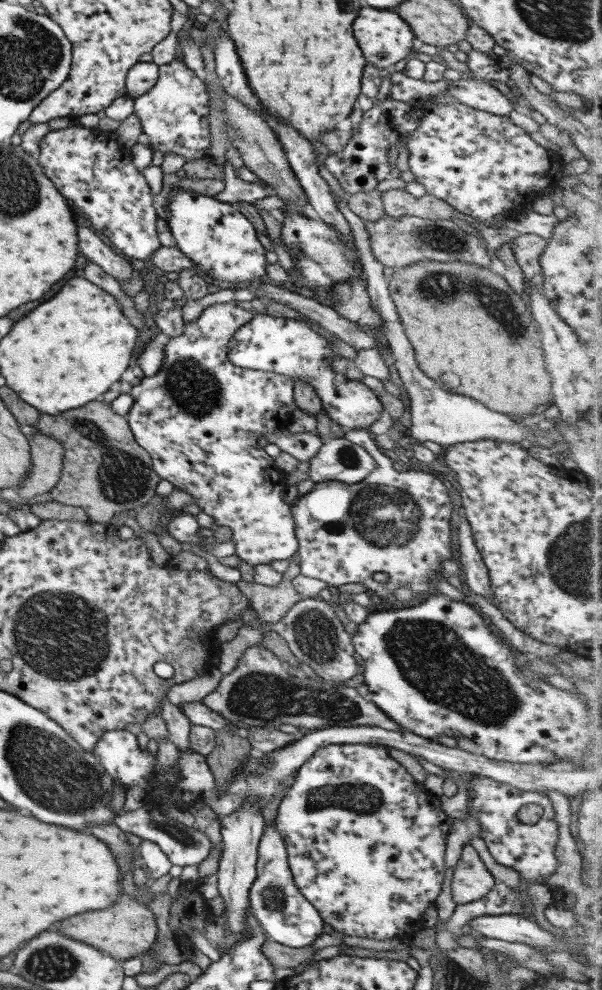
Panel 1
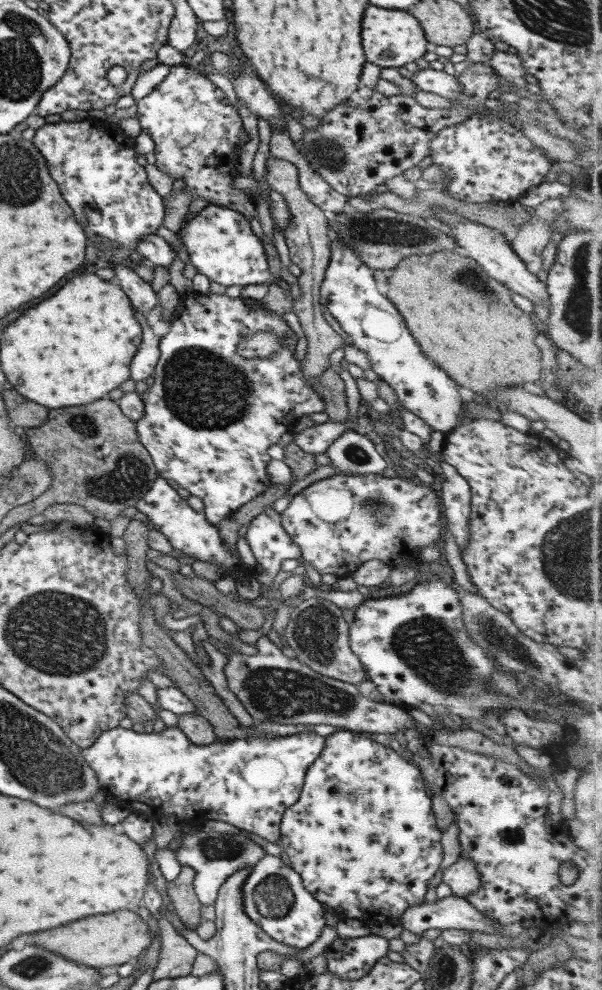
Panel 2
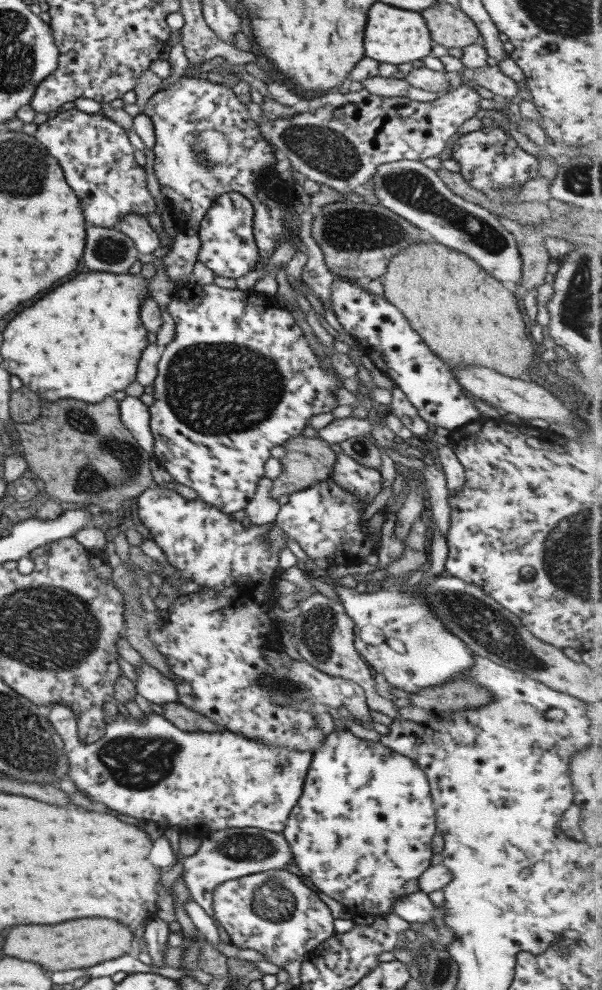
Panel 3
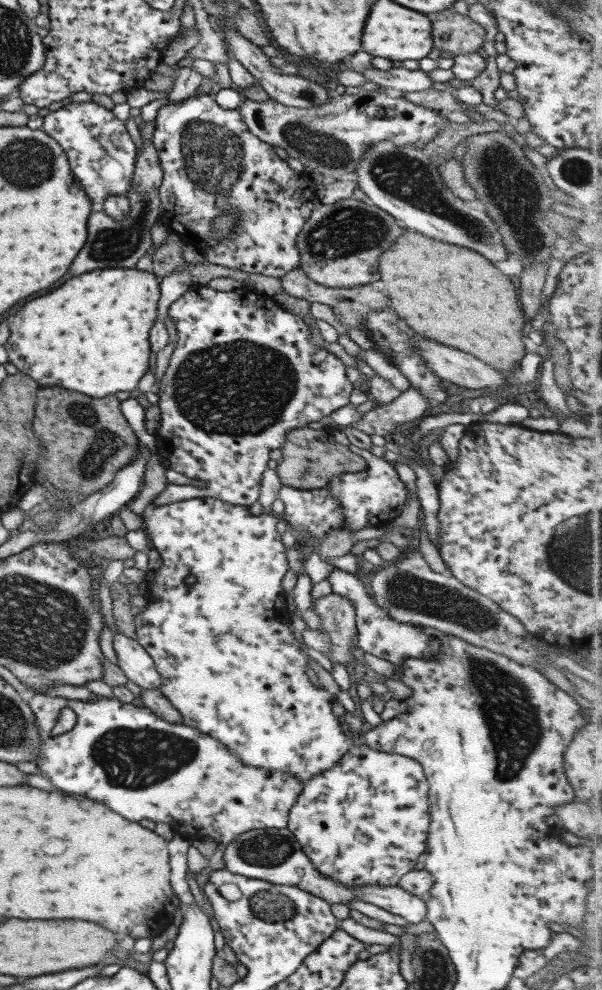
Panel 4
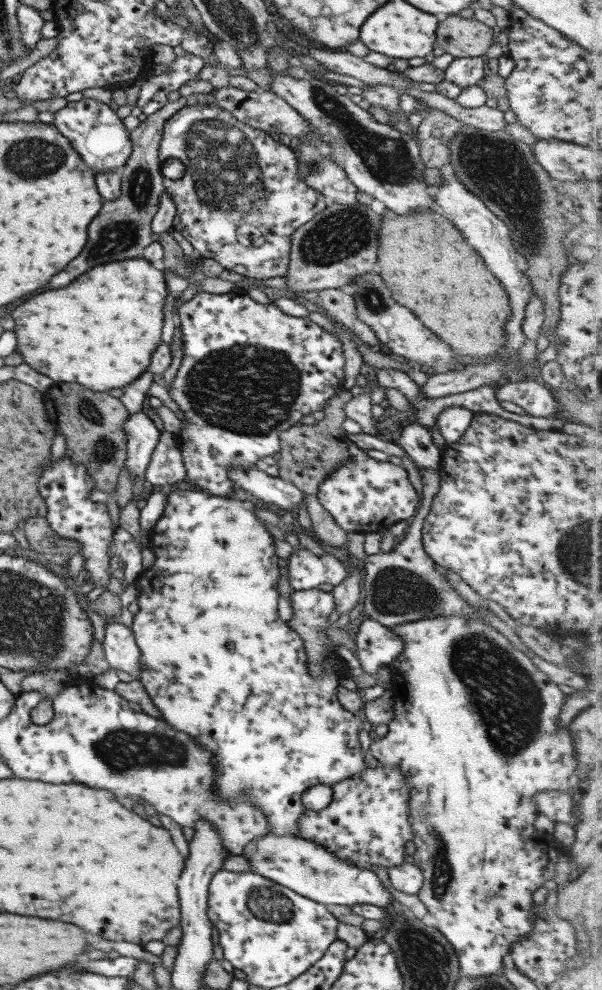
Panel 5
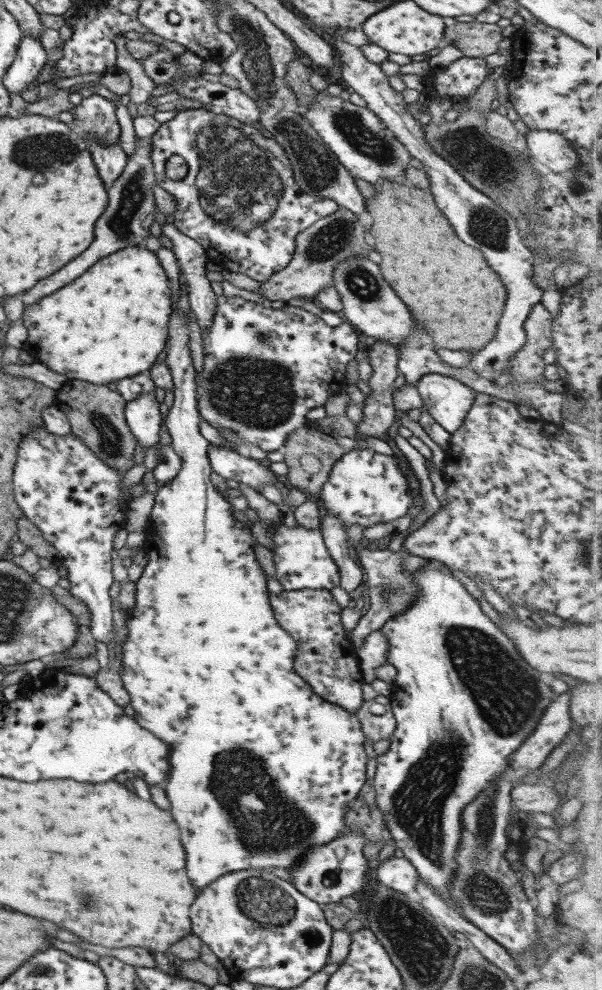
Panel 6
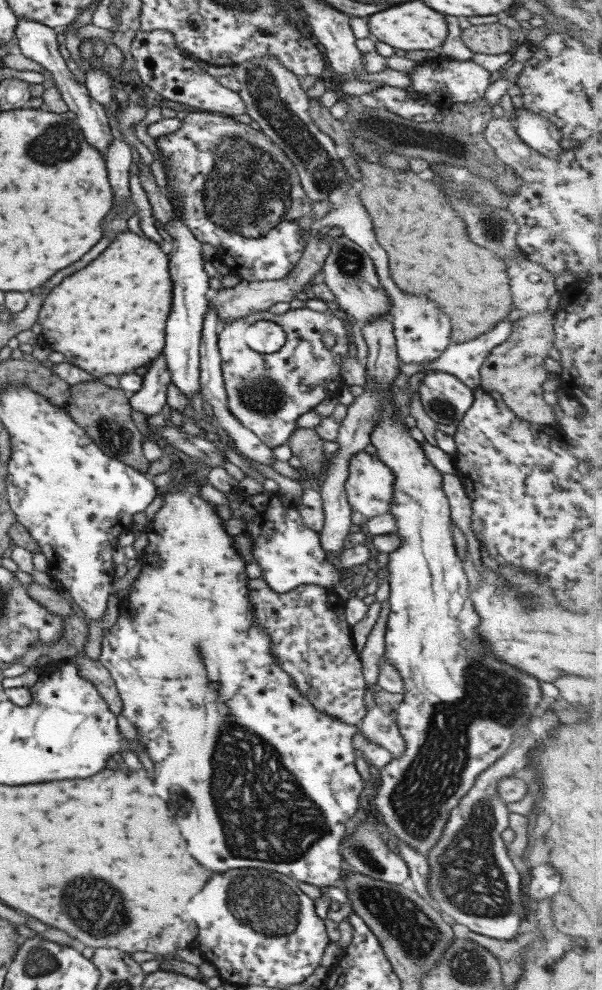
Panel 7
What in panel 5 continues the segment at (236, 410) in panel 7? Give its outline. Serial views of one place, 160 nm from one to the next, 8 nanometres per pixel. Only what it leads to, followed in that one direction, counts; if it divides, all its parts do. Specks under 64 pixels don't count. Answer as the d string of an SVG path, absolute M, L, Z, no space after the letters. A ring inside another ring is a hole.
M230 291L226 294L210 294L209 292L199 292L193 294L191 296L191 299L189 301L185 301L185 303L179 304L179 307L175 309L178 319L179 319L179 326L180 326L180 332L182 333L181 339L182 339L182 345L181 348L182 351L182 359L179 368L177 369L177 372L175 373L175 377L173 377L173 382L171 383L171 389L168 390L169 396L175 401L175 404L179 407L179 410L184 414L185 418L187 418L187 423L185 423L185 429L183 429L183 426L180 428L179 433L175 435L175 439L178 440L178 444L180 447L180 453L182 454L182 461L183 466L186 470L186 475L184 476L184 480L189 481L189 484L191 484L192 488L199 488L199 493L205 493L209 494L209 496L219 496L223 498L228 499L235 499L234 497L234 491L233 488L237 487L240 488L240 486L236 486L236 484L229 480L229 477L227 476L227 471L231 467L253 467L257 466L257 460L263 458L263 456L269 456L272 455L274 452L278 452L280 450L280 442L279 442L279 433L283 432L284 430L287 430L290 426L293 426L295 424L298 424L299 419L302 416L305 416L306 414L311 414L311 412L315 412L315 410L322 410L323 405L325 404L326 400L329 400L331 396L334 394L337 394L341 392L342 388L342 382L344 377L343 372L343 365L345 365L345 358L343 358L343 350L342 348L342 340L339 338L336 338L335 336L331 335L329 332L326 332L323 328L319 327L316 323L313 323L308 317L295 317L290 316L282 311L279 311L279 308L275 307L273 303L269 303L268 305L262 305L260 303L254 302L249 298L249 296L245 295L243 291Z

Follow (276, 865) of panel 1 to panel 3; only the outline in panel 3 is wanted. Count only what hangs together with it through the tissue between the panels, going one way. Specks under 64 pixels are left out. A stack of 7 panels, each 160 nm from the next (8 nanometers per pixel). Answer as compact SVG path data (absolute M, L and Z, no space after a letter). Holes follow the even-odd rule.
M285 868L256 872L218 884L212 892L211 910L215 920L229 936L230 944L257 950L265 956L264 960L278 965L280 969L283 969L286 960L293 960L305 955L334 933L333 923L331 923L334 918L327 905L322 902L319 893Z

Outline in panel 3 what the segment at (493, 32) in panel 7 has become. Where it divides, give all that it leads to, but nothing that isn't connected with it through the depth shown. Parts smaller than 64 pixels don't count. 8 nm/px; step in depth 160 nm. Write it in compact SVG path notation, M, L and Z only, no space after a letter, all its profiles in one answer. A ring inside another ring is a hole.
M435 4L421 12L433 44L447 48L463 48L480 41L480 32L473 22L450 4Z

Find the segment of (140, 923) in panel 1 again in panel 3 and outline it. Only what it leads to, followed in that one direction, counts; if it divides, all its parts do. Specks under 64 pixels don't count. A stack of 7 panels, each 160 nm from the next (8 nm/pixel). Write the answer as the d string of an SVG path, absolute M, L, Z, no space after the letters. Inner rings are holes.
M69 920L51 926L15 926L9 928L3 946L2 956L13 956L38 964L49 974L58 970L77 970L89 968L104 960L113 960L128 954L135 946L132 929L116 920Z

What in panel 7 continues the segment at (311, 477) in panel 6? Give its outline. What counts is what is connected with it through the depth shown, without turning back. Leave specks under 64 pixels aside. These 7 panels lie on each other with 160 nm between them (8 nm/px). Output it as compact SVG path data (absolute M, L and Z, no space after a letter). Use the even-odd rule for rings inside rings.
M297 427L286 440L293 456L299 456L301 468L304 468L303 477L318 473L323 468L323 462L328 455L323 453L323 440L314 429Z

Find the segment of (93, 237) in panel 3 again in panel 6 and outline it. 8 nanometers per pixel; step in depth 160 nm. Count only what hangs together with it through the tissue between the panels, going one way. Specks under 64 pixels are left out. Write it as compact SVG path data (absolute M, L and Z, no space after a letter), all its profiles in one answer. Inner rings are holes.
M135 137L135 140L137 140L135 142L135 149L126 160L122 173L106 188L107 196L109 196L109 204L107 204L103 216L99 216L99 220L95 222L95 238L93 238L91 246L85 252L81 252L81 256L77 256L73 262L67 262L61 270L57 270L55 274L39 280L33 288L29 288L27 292L23 292L19 296L19 300L24 306L35 304L39 298L43 298L43 296L55 292L57 288L61 288L63 284L75 280L95 260L107 256L113 250L119 250L119 248L125 248L125 246L145 248L144 238L151 236L150 227L154 222L153 208L155 204L153 203L151 187L155 186L155 179L150 159L149 137Z

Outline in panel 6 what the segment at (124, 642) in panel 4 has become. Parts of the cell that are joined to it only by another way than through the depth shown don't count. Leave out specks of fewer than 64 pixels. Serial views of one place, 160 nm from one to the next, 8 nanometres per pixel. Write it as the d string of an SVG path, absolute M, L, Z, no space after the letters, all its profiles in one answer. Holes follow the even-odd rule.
M44 425L33 427L21 440L16 450L16 459L12 468L12 493L15 505L31 524L34 524L41 536L56 550L52 560L62 564L69 581L68 591L83 602L89 613L89 630L95 641L106 645L113 642L111 634L111 603L109 586L111 578L111 542L119 528L125 526L125 511L128 501L140 497L146 490L141 481L129 492L129 497L120 497L122 491L122 473L102 463L73 433L58 436L49 433Z

